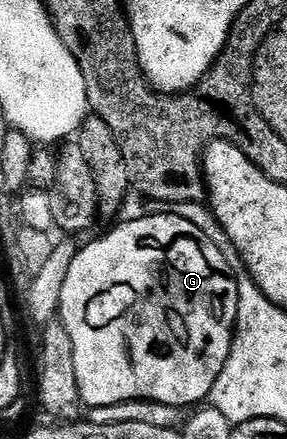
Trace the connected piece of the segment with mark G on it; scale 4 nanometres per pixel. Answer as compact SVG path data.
M173 214L142 216L91 244L83 243L68 266L58 307L60 321L72 340L79 401L86 408L129 400L154 400L179 410L185 404L201 405L220 378L234 341L238 282L231 278L230 268L231 261L200 226Z

